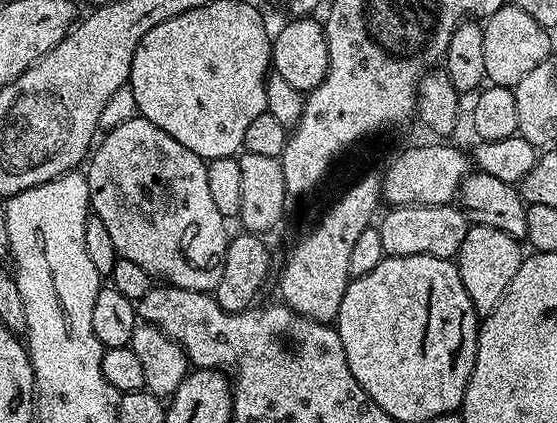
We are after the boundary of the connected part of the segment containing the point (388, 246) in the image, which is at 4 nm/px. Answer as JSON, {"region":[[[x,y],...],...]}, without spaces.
{"region":[[[453,204],[443,206],[407,206],[406,208],[390,207],[385,217],[379,220],[383,250],[386,256],[438,256],[444,260],[456,257],[459,246],[463,246],[463,238],[470,228],[470,223],[465,219],[465,213],[460,207]]]}

